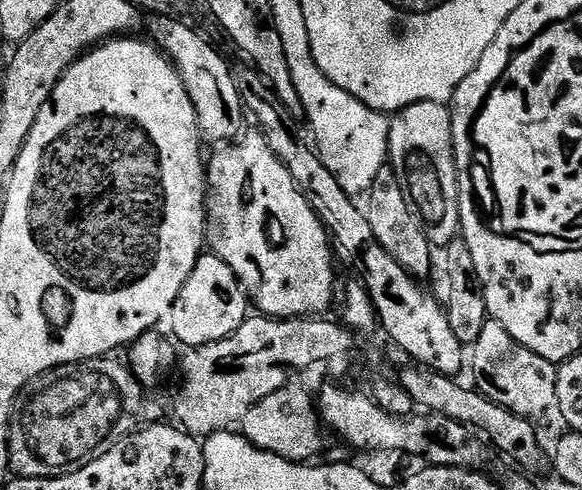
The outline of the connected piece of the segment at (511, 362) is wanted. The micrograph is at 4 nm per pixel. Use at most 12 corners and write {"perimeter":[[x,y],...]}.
{"perimeter":[[486,321],[471,346],[480,394],[537,419],[555,406],[557,366]]}

